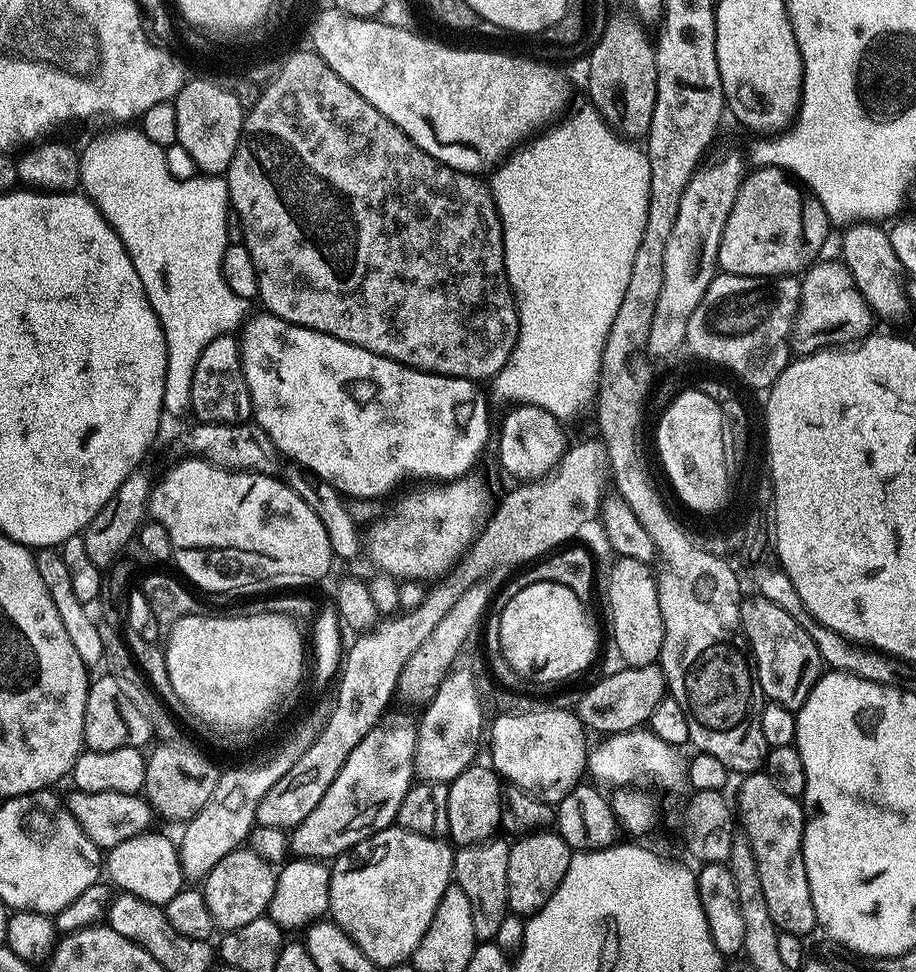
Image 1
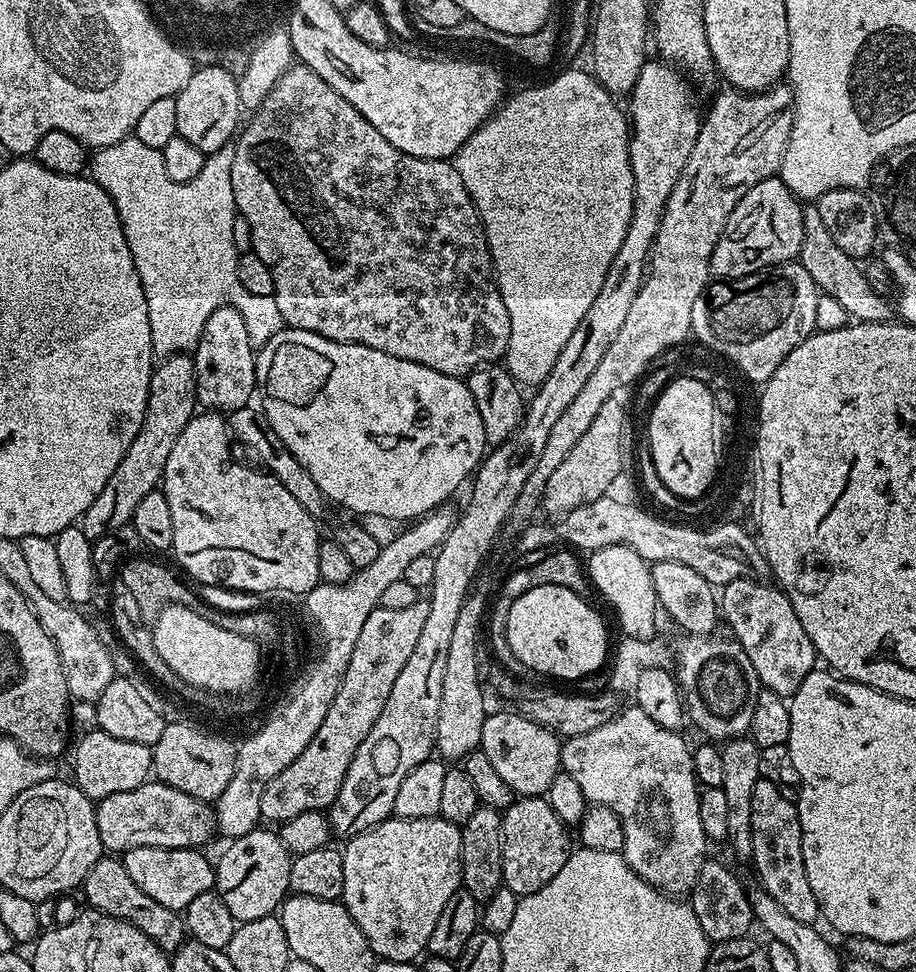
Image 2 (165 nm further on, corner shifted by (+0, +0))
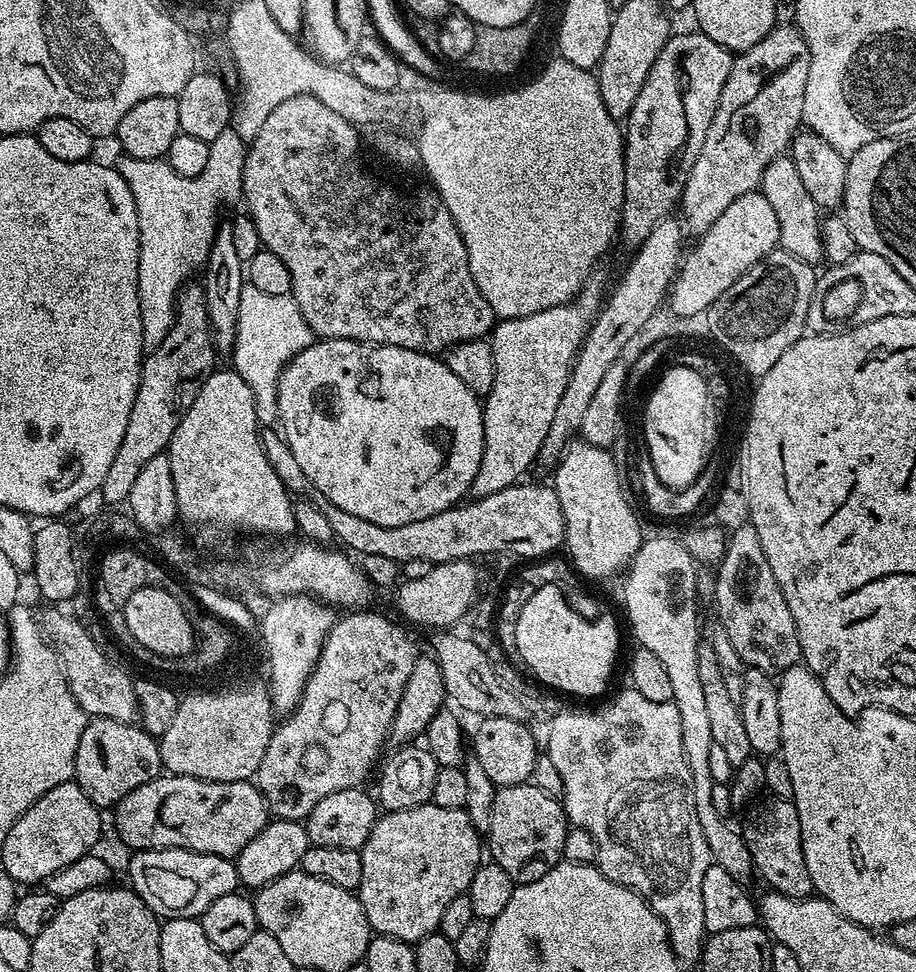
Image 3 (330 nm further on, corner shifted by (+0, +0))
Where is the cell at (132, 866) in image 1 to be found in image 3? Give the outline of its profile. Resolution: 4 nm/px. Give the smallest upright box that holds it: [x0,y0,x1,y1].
[128,848,237,918]

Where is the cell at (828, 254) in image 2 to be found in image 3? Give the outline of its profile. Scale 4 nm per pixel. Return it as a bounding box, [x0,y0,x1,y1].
[759,155,824,265]

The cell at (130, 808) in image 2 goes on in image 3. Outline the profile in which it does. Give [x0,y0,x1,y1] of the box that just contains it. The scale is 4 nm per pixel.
[115,774,270,858]

